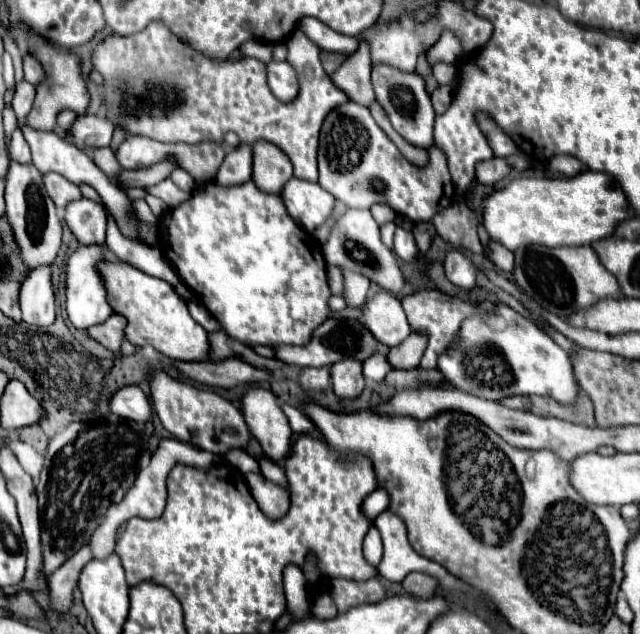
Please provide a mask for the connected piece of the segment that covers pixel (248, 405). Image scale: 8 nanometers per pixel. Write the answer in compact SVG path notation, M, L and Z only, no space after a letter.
M265 388L247 390L241 398L241 412L265 456L271 460L285 458L291 442L291 428L273 392Z

